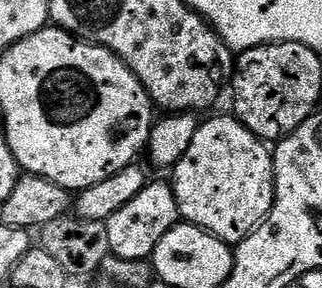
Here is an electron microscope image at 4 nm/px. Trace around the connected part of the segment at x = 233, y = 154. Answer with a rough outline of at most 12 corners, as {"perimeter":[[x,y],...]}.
{"perimeter":[[233,115],[173,166],[183,222],[227,243],[274,204],[274,158]]}

